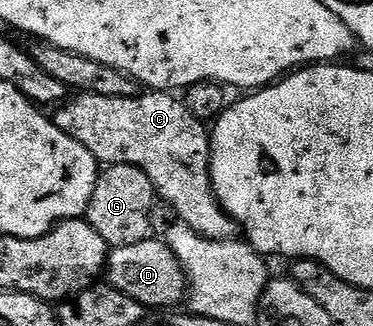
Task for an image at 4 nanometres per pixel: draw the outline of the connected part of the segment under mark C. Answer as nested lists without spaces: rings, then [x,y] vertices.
[[[150,91],[132,97],[100,97],[78,93],[55,111],[54,124],[68,137],[80,141],[99,164],[132,165],[148,173],[157,198],[172,205],[175,216],[196,233],[218,242],[239,238],[238,224],[220,205],[212,185],[211,132],[177,94]]]

